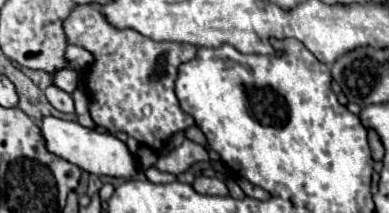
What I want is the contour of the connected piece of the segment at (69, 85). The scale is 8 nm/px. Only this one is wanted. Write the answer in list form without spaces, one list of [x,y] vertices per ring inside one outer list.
[[[71,68],[53,74],[53,78],[55,78],[55,86],[59,86],[61,90],[65,90],[67,94],[71,94],[77,88],[77,72],[71,70]]]

